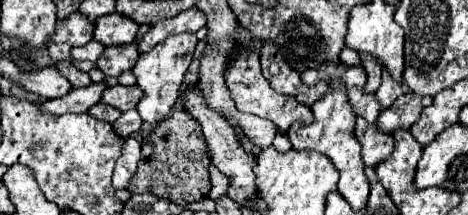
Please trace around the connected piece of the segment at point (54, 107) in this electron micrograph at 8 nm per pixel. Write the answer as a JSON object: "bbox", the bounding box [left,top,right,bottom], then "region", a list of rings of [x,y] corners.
{"bbox":[42,82,110,116],"region":[[[106,82],[100,84],[90,84],[86,88],[74,88],[72,92],[68,92],[64,98],[58,100],[48,100],[42,104],[42,108],[54,116],[62,116],[68,112],[74,114],[82,114],[88,112],[94,104],[98,104],[102,100],[102,92],[108,90],[110,86]]]}

